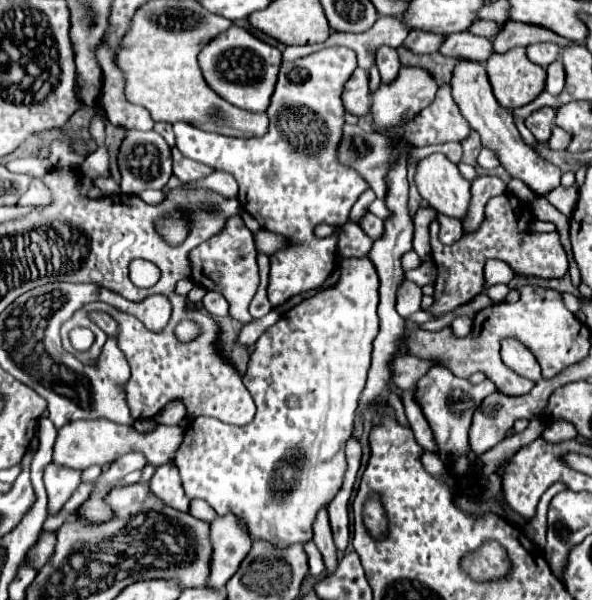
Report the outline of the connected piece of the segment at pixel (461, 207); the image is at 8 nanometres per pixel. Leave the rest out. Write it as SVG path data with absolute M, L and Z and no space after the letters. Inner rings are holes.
M442 153L420 159L414 175L416 187L438 213L464 219L470 203L470 181L466 181L458 167Z

